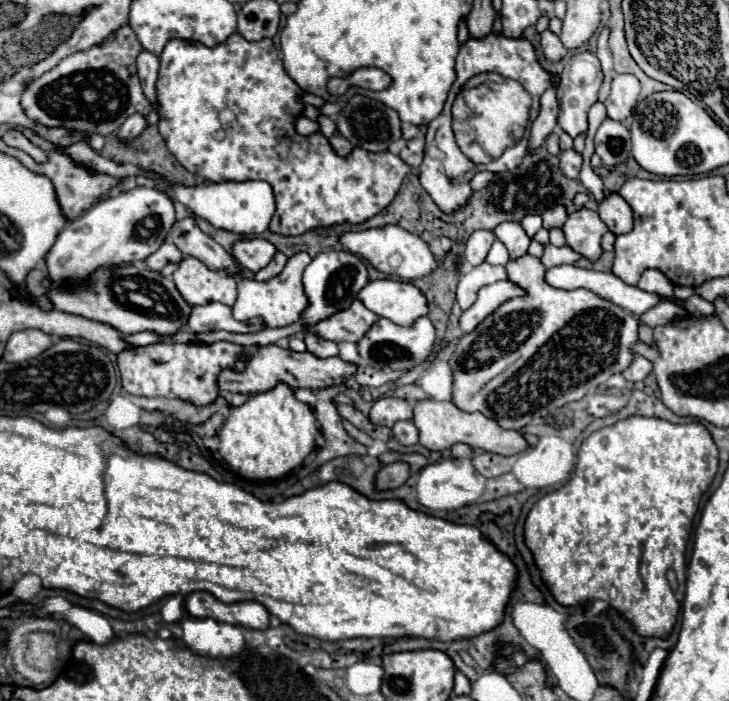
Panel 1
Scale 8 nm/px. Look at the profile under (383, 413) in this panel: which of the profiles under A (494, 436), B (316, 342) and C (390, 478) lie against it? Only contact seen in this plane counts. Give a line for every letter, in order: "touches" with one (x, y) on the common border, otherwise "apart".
A: touches (412, 412)
B: apart
C: apart

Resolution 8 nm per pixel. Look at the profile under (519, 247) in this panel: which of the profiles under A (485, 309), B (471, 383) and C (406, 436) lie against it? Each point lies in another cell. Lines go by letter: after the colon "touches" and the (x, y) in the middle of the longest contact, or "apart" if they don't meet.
A: apart
B: touches (519, 257)
C: apart

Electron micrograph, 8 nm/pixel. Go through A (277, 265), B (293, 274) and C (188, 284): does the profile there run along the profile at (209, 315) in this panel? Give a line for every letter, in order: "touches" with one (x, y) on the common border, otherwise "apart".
A: apart
B: touches (246, 321)
C: touches (212, 302)

